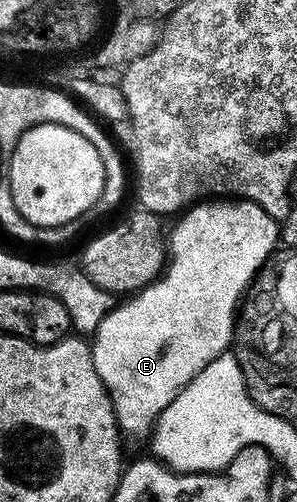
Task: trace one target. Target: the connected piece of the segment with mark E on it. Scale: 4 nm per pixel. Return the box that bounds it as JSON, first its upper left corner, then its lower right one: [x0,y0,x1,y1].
[90,200,281,435]

